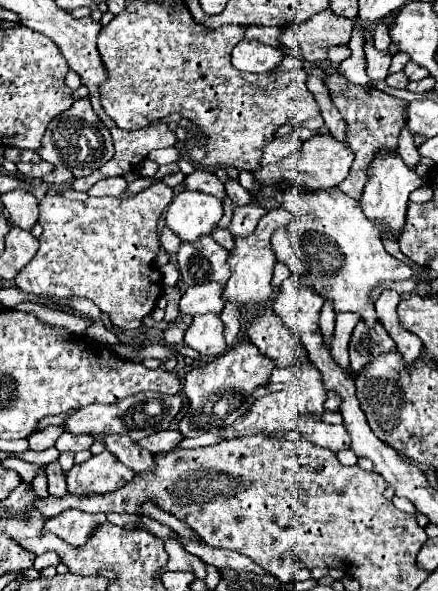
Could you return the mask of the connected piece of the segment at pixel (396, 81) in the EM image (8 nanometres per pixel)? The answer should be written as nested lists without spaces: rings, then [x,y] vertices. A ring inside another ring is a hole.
[[[397,71],[397,73],[389,75],[389,77],[385,79],[385,83],[387,83],[389,87],[395,87],[395,89],[407,89],[407,85],[409,85],[409,77],[405,77],[403,71]]]

